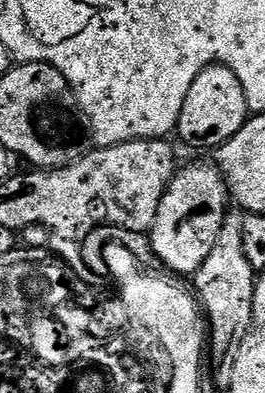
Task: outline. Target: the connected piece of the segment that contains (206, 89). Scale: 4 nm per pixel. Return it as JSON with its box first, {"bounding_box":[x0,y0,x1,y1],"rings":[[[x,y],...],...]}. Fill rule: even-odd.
{"bounding_box":[175,65,249,151],"rings":[[[211,65],[200,72],[194,83],[190,83],[186,103],[182,103],[182,111],[178,115],[175,136],[181,137],[192,149],[215,151],[242,131],[249,116],[246,95],[242,91],[242,83],[238,83],[238,75],[225,65]]]}

